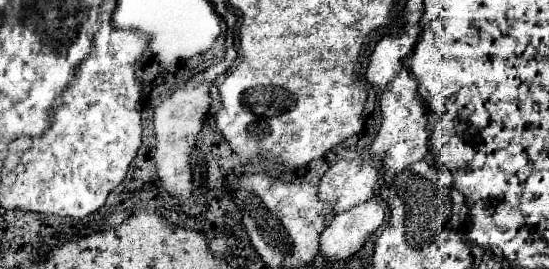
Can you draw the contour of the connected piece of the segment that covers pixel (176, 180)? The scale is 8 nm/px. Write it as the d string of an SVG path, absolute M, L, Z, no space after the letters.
M230 41L226 46L225 57L221 63L216 63L214 67L209 67L208 71L198 73L192 77L184 87L180 87L172 97L164 99L156 109L154 109L154 129L156 129L156 173L158 179L162 181L164 189L178 199L190 199L192 195L192 165L190 165L190 153L196 145L198 133L202 131L202 123L206 119L206 113L210 109L210 87L218 79L218 75L226 73L230 69L232 62L237 56L234 41Z

